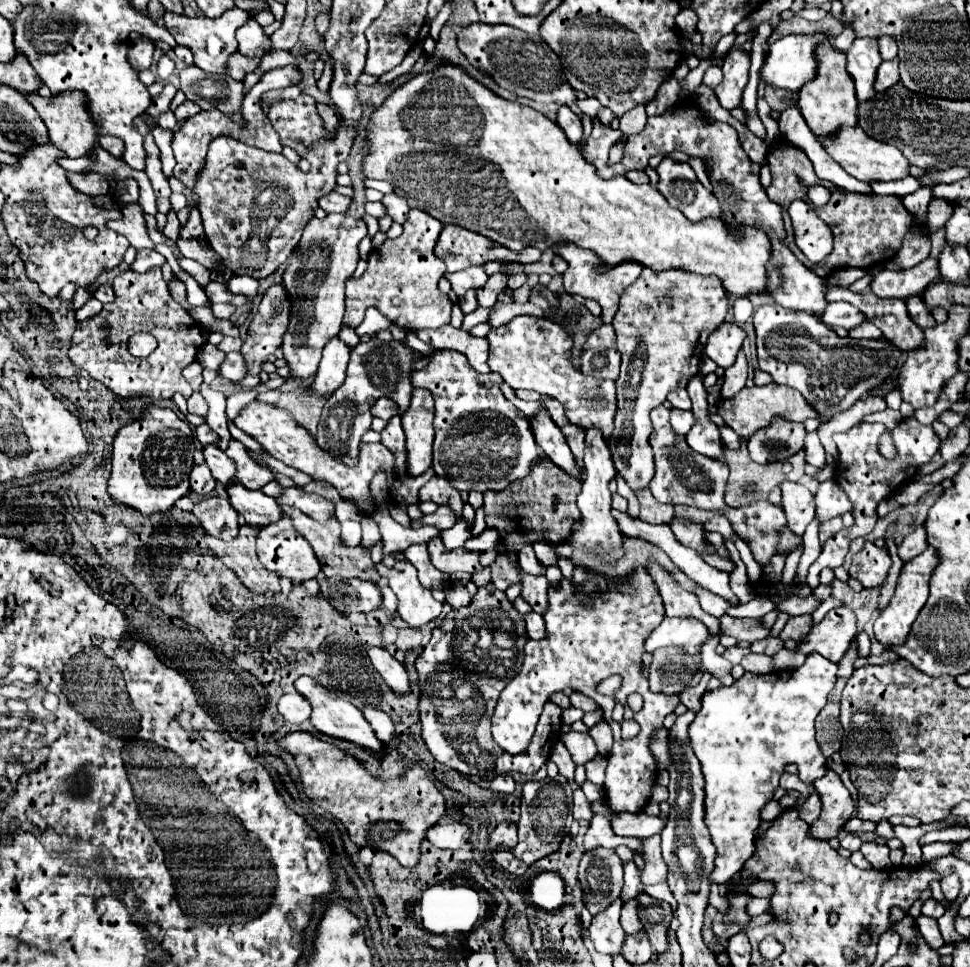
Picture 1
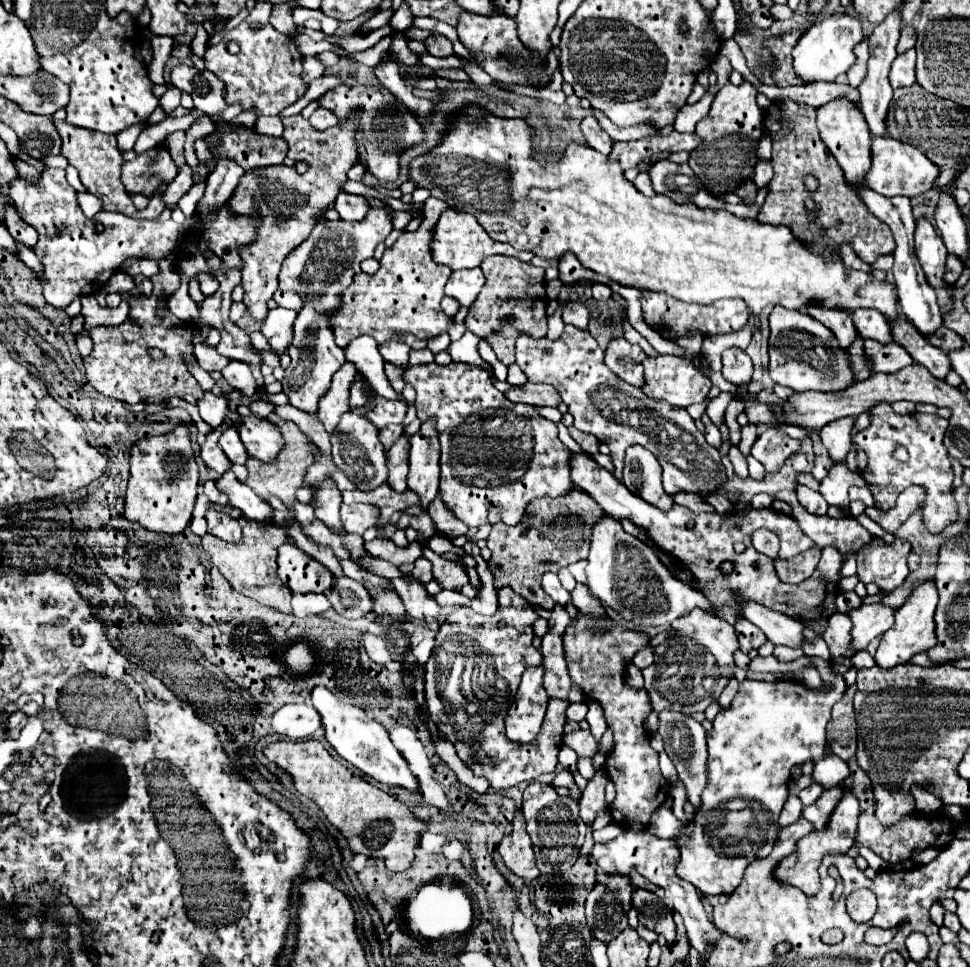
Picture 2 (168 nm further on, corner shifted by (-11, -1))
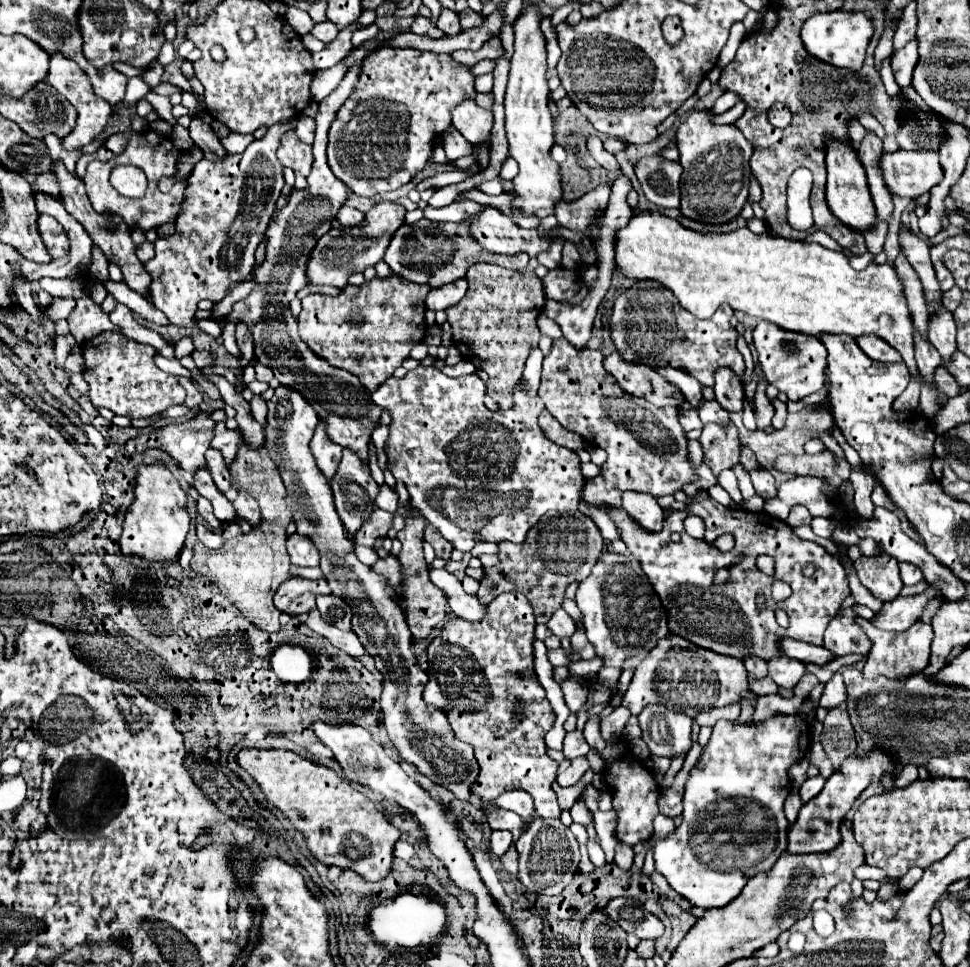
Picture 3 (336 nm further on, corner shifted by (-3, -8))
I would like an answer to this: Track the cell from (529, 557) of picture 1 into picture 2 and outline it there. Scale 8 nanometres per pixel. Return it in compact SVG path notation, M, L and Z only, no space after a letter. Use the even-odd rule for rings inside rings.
M546 573L546 575L544 575L542 587L544 587L544 591L556 601L556 605L566 607L566 605L570 603L570 593L560 585L560 581L558 581L558 577L556 577L554 573Z

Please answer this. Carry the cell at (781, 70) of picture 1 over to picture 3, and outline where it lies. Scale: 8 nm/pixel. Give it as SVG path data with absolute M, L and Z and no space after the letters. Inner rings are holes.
M834 10L828 14L814 14L810 16L800 32L802 44L806 46L806 52L820 62L826 62L840 70L856 72L862 68L864 52L868 46L868 40L872 38L872 22L864 12L850 12L850 10Z

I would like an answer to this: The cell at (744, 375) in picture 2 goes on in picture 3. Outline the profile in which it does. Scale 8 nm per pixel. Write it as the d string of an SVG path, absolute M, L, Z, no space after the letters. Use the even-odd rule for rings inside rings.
M716 370L714 374L714 392L716 392L716 400L720 406L724 406L730 412L736 412L742 408L742 400L744 400L744 390L742 390L742 382L740 378L732 372L732 370Z

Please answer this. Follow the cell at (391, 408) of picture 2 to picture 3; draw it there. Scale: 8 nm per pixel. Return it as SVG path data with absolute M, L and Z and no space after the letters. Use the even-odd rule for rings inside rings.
M324 416L328 422L328 436L332 442L358 452L360 458L368 458L368 440L378 428L380 418L338 418L338 416Z

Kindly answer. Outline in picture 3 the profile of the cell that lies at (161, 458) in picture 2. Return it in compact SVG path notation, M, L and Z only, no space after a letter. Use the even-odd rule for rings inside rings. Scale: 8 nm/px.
M140 464L136 468L134 500L126 510L124 530L120 536L122 554L138 554L146 560L174 560L184 546L188 524L190 516L186 510L186 492L180 488L178 480L166 468L166 464Z

